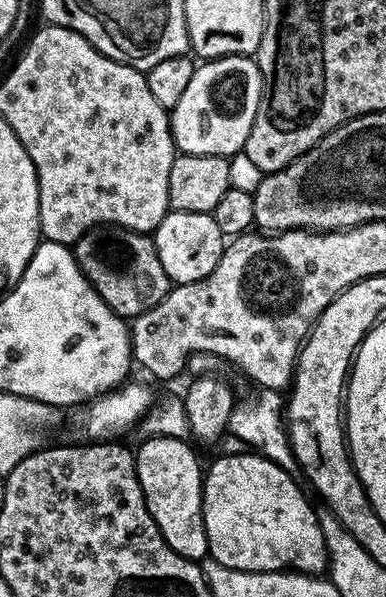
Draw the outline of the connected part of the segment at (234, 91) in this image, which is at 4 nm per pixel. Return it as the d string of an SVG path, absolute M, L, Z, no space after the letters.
M221 56L215 60L202 60L195 67L192 82L188 82L180 102L176 102L169 113L175 149L179 153L235 156L246 147L261 97L262 75L257 59Z

